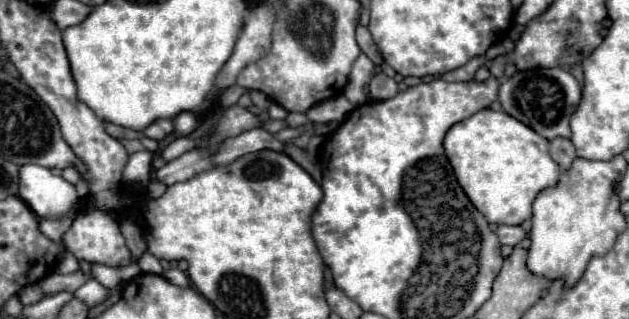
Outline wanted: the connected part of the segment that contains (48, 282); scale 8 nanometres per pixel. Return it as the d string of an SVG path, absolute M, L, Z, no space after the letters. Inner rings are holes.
M80 271L76 273L70 273L70 275L62 275L62 273L50 273L46 275L42 281L40 281L40 287L44 289L46 295L52 295L52 293L58 293L58 291L70 291L74 293L78 287L82 287L92 275L84 275Z

